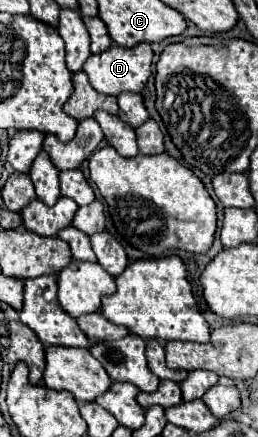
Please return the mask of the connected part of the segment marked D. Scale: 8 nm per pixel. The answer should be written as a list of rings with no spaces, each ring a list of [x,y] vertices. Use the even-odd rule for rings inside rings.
[[[140,42],[132,48],[120,48],[114,44],[100,54],[92,54],[84,64],[84,72],[88,74],[88,80],[94,90],[102,94],[118,96],[124,90],[140,92],[150,78],[150,66],[152,66],[152,46],[148,42]]]

